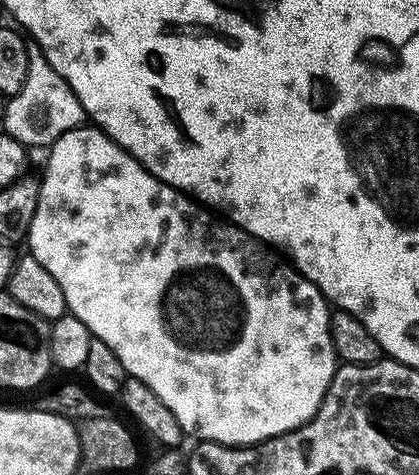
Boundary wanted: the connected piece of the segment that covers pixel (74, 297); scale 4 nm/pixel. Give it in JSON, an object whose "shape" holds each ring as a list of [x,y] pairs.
{"shape":[[[86,128],[68,131],[49,146],[50,158],[46,161],[46,174],[40,177],[39,201],[28,234],[29,256],[37,259],[40,267],[44,267],[44,271],[48,271],[48,275],[60,283],[69,316],[80,319],[80,323],[88,327],[91,338],[108,343],[108,347],[116,351],[120,363],[124,363],[127,374],[156,391],[164,407],[176,415],[183,434],[190,436],[191,433],[198,441],[215,441],[221,445],[256,445],[269,437],[279,437],[281,433],[299,429],[311,421],[326,398],[336,368],[336,354],[330,334],[332,309],[322,292],[303,277],[289,260],[281,261],[277,257],[279,254],[266,242],[215,215],[193,197],[156,179],[156,175],[149,173],[128,150],[120,147],[101,129]]]}

